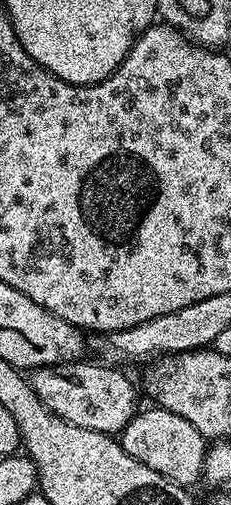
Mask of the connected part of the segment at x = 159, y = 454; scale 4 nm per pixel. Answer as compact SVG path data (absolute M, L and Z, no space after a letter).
M152 408L134 413L119 435L121 447L135 460L147 464L159 476L169 478L179 486L192 487L192 482L202 477L205 469L207 439L197 431L183 416L175 416L175 412Z

